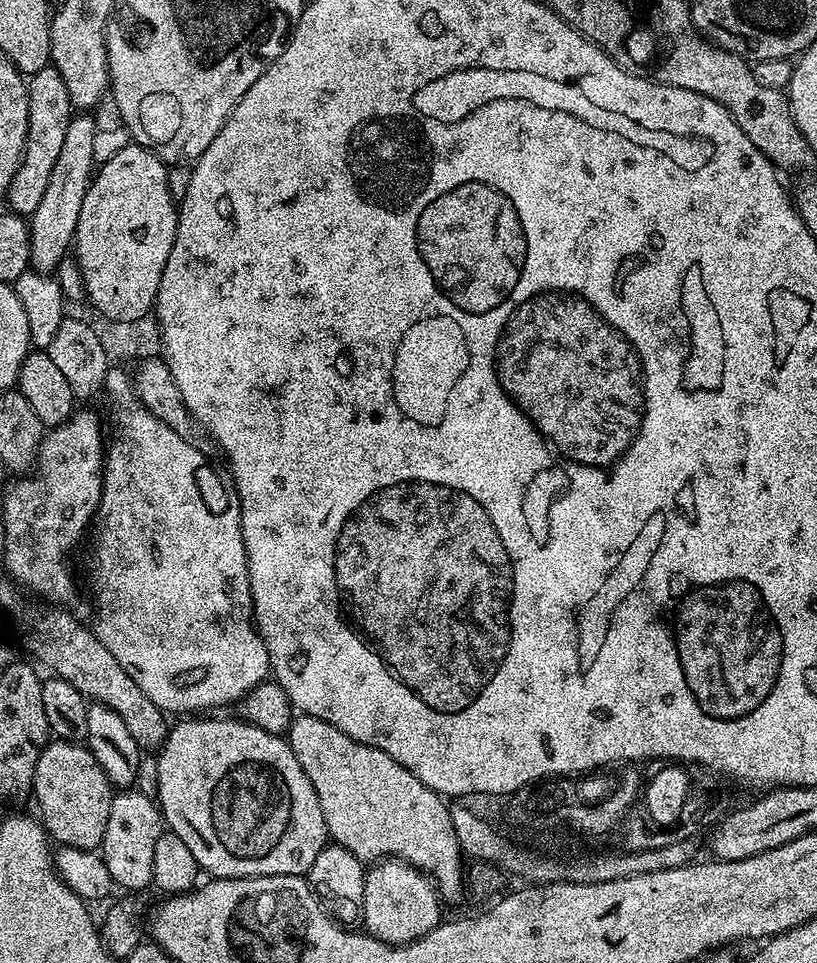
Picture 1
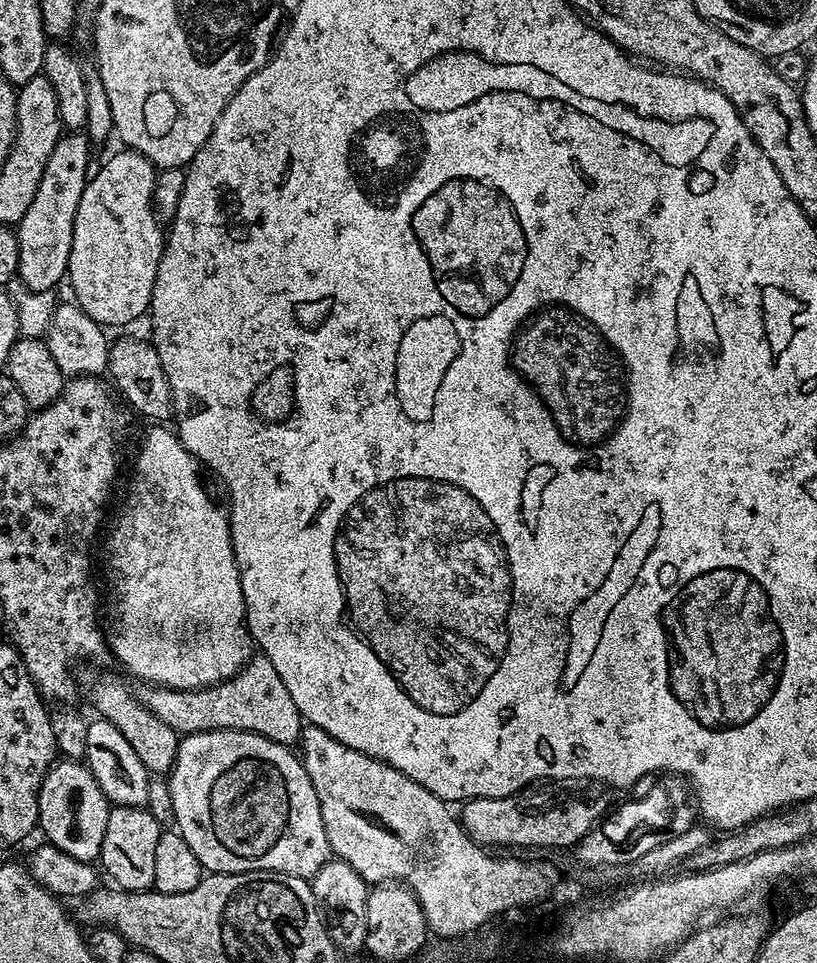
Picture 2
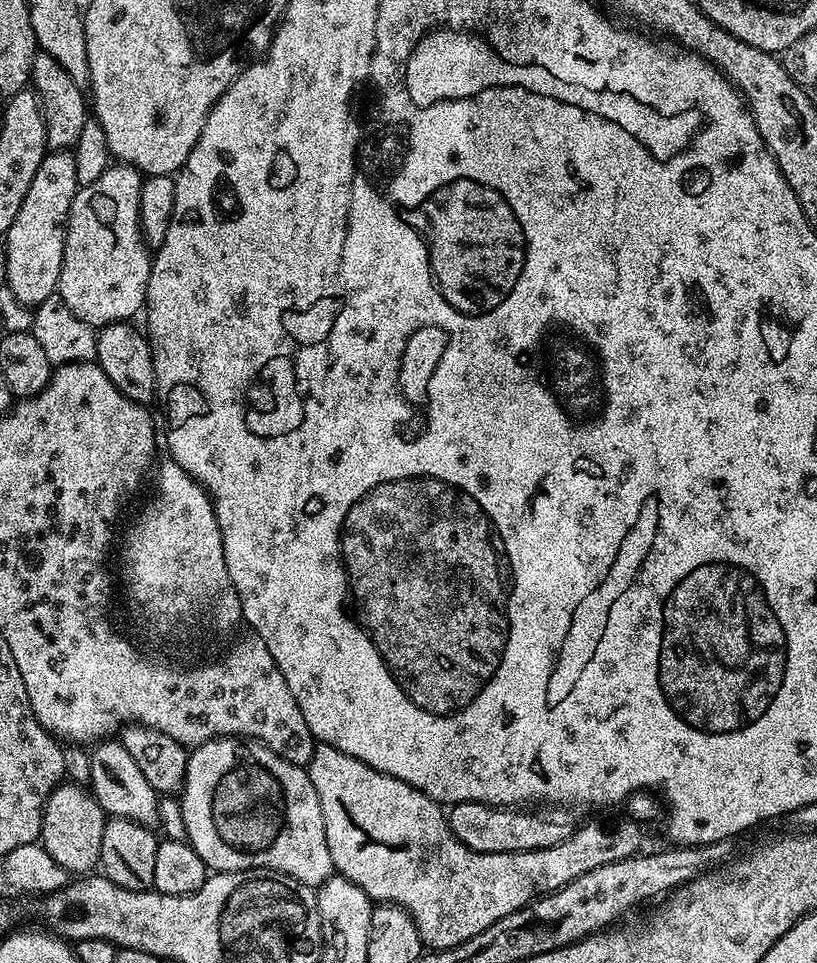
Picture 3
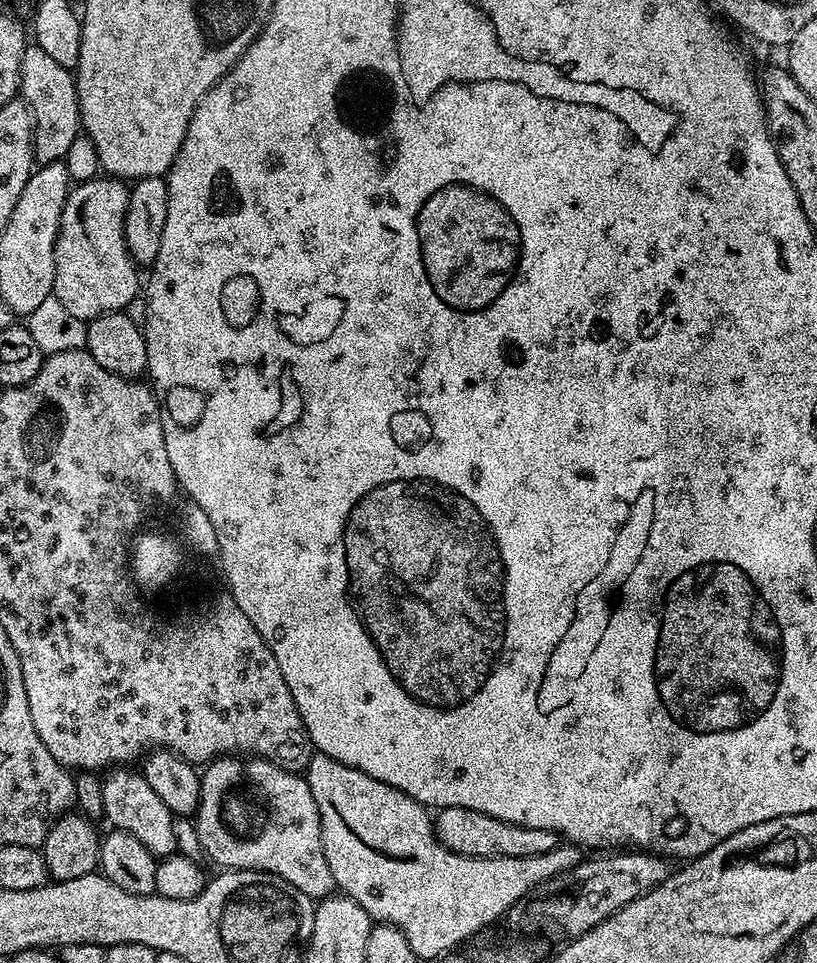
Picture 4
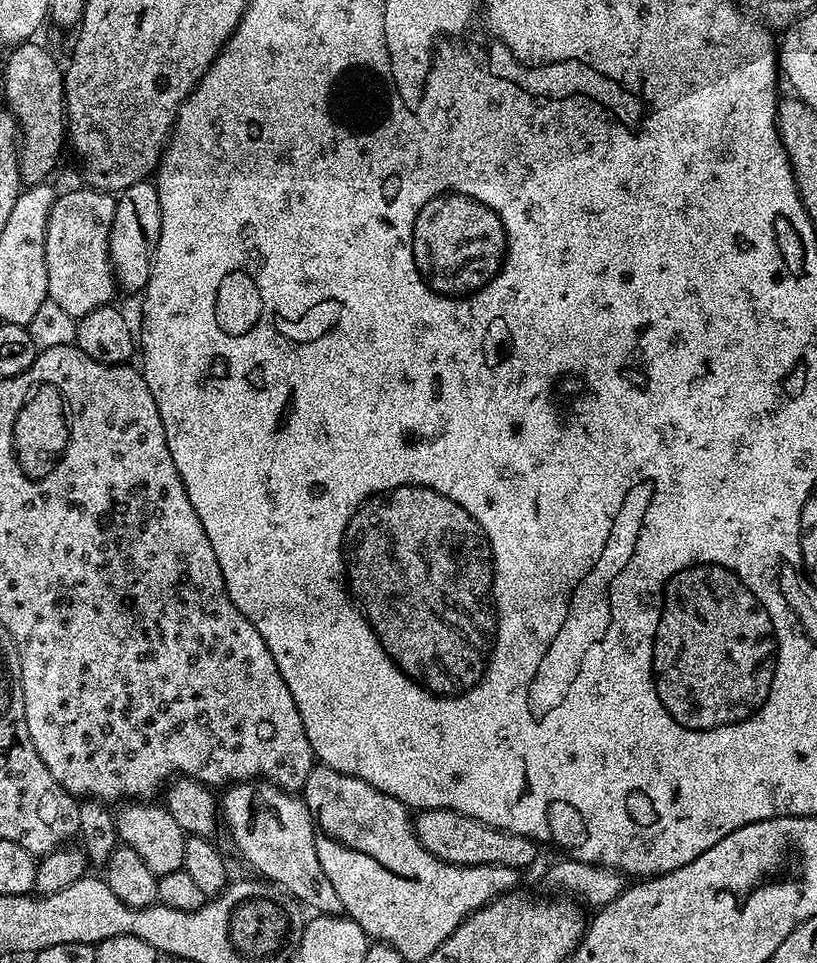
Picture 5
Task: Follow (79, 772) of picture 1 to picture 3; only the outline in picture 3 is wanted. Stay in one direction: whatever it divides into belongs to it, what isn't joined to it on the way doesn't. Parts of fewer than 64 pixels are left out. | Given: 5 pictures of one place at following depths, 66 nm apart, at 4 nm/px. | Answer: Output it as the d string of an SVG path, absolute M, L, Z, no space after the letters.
M61 782L48 796L39 843L43 844L46 854L50 854L50 858L69 874L88 874L100 863L105 823L106 813L87 787L75 782Z

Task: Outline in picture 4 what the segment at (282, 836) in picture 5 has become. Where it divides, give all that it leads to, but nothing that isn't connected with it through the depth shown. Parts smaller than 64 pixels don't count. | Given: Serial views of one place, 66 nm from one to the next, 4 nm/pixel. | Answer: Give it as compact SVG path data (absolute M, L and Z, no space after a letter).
M236 754L221 756L203 769L200 777L200 804L194 813L194 823L201 842L201 850L224 870L241 872L269 872L290 886L298 886L314 902L333 895L336 883L326 862L320 833L320 815L310 794L310 786L303 775L280 768L273 760L241 758Z

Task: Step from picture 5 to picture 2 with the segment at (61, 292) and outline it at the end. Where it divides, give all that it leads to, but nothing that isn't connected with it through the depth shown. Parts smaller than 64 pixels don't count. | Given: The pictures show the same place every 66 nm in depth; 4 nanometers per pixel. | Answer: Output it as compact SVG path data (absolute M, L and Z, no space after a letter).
M119 150L100 169L91 173L87 186L82 190L82 202L78 202L78 214L74 218L74 238L70 246L70 262L68 263L68 274L66 284L72 287L71 299L86 314L101 326L108 324L132 324L140 315L147 313L152 306L152 295L154 294L154 278L158 278L158 262L164 253L166 243L166 232L162 227L162 221L156 215L156 209L152 203L154 198L154 182L156 181L157 169L148 161L141 152L131 150Z

